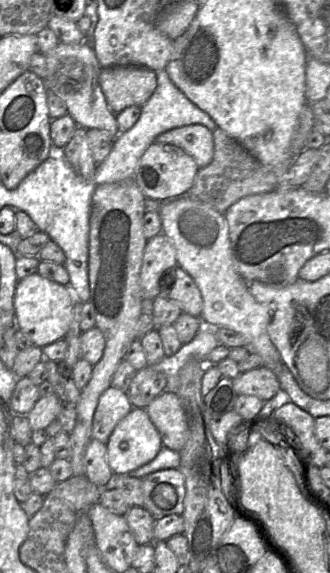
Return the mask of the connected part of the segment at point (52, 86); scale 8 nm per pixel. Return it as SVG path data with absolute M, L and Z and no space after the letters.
M85 43L58 45L44 54L47 77L44 79L48 92L57 95L66 105L67 114L76 122L78 127L106 131L112 138L119 135L116 114L107 106L105 97L99 85L101 66L92 47Z

